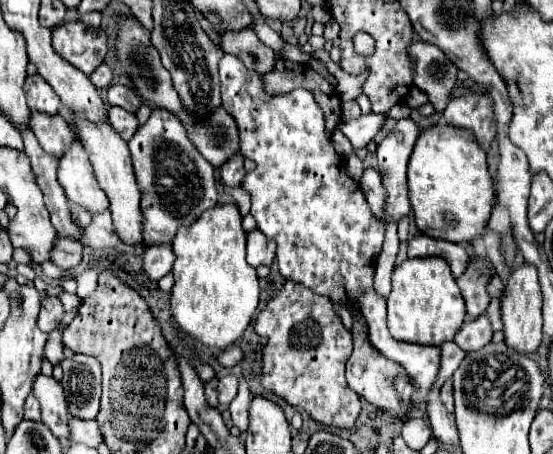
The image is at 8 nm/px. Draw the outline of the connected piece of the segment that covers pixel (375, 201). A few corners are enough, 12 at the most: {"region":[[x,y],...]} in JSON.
{"region":[[374,168],[364,170],[362,188],[372,212],[382,210],[382,184]]}

